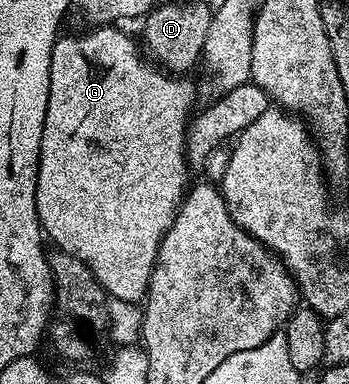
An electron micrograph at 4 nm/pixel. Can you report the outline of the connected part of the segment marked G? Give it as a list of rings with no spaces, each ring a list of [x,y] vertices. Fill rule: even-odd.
[[[114,25],[90,27],[87,33],[79,37],[59,36],[52,47],[52,63],[50,64],[50,90],[48,91],[48,111],[44,115],[44,131],[40,139],[40,155],[38,156],[38,186],[36,187],[36,211],[38,221],[42,224],[42,232],[47,238],[55,241],[57,248],[63,253],[80,259],[90,269],[90,274],[97,279],[103,290],[115,301],[138,303],[146,296],[146,288],[158,258],[158,248],[162,245],[164,235],[172,227],[174,217],[182,206],[182,198],[188,192],[186,185],[186,127],[190,124],[195,112],[194,85],[186,75],[175,75],[159,67],[149,56],[144,55],[139,42],[134,41]]]

